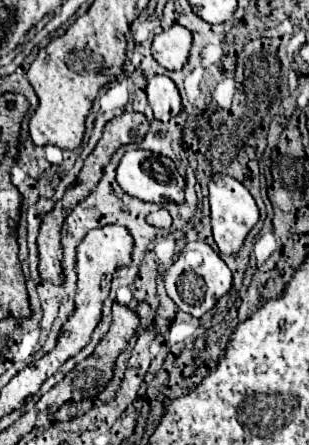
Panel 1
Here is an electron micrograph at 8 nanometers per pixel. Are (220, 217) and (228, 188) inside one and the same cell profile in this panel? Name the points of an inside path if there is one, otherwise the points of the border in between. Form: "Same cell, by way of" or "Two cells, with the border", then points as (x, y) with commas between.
Same cell, by way of (224, 203)

